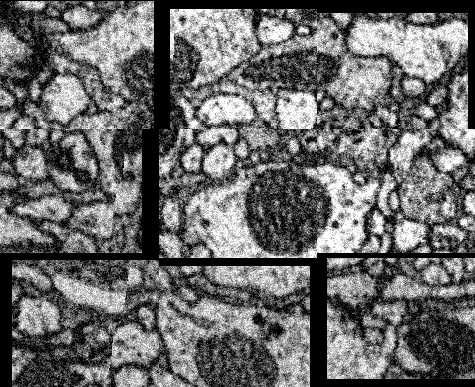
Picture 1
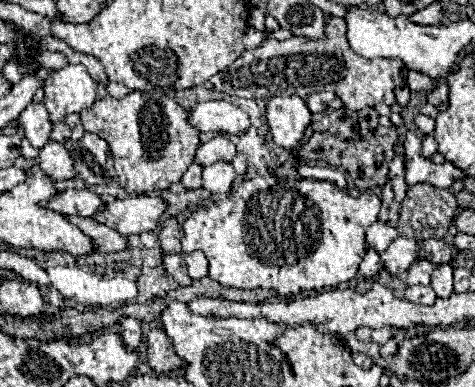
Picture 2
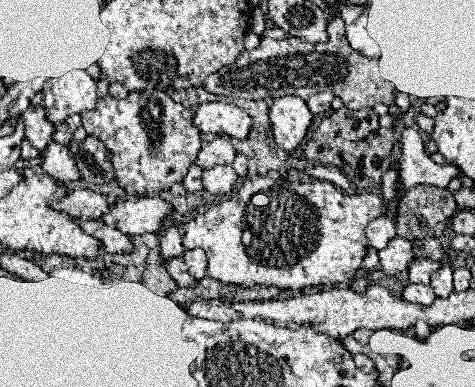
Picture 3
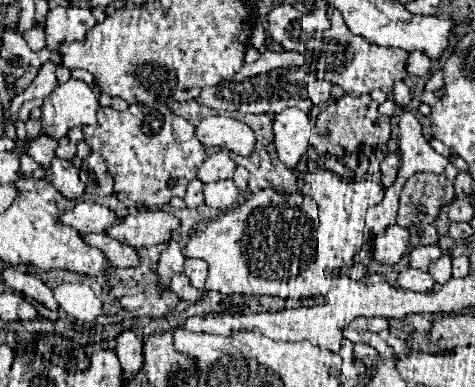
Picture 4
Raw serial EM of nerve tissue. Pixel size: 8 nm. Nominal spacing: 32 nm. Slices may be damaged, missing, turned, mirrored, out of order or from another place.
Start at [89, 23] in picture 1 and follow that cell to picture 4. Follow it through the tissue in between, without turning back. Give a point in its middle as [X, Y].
[64, 24]

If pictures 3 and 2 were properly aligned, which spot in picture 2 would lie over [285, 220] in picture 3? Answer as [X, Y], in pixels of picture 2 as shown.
[285, 220]

